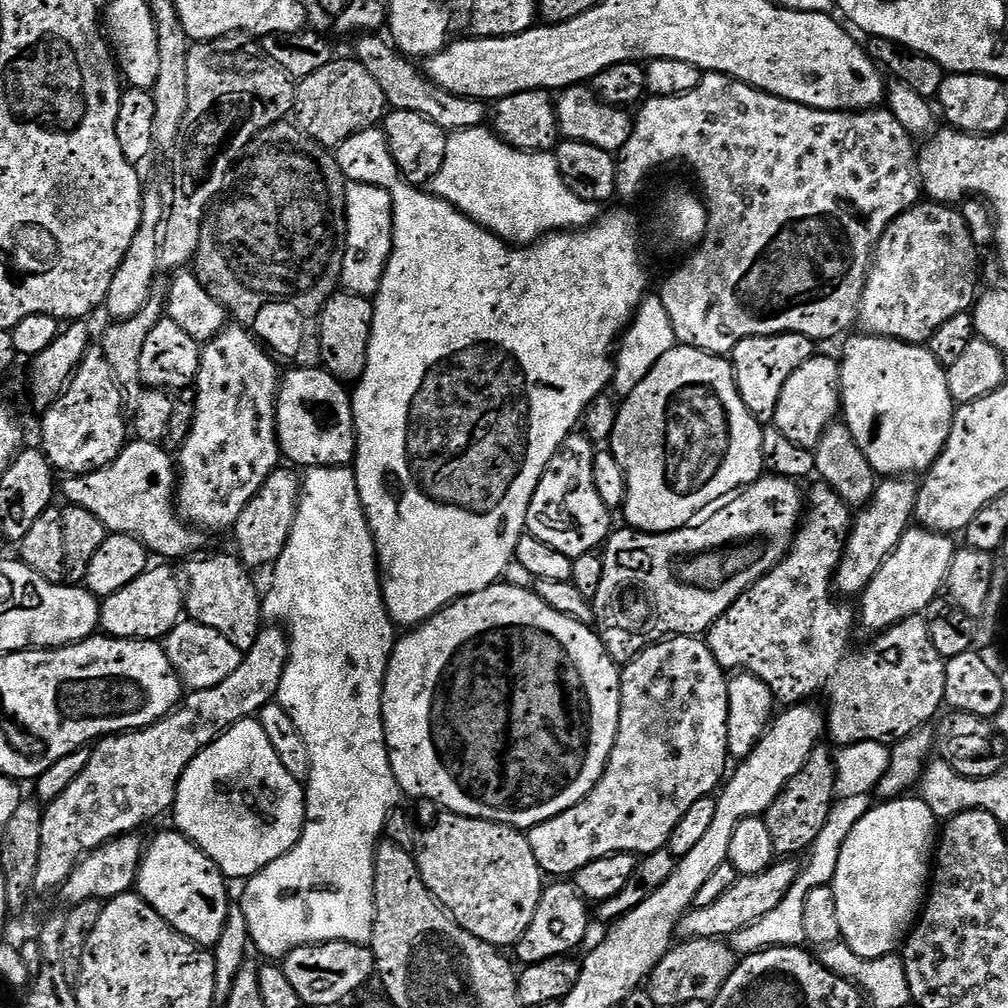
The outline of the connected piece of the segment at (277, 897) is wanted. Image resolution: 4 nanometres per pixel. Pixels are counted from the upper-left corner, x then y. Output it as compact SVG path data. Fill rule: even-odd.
M351 467L343 468L310 468L303 473L300 502L296 506L294 526L290 530L290 538L276 559L272 572L272 589L262 596L262 616L268 622L283 622L288 634L288 661L282 674L278 702L294 718L294 726L302 734L306 747L310 750L310 774L306 781L304 798L304 829L298 842L282 858L270 862L258 874L248 877L243 885L244 897L238 900L238 907L246 914L246 926L250 930L251 947L256 948L264 958L283 958L289 956L303 944L325 944L331 940L345 940L355 944L367 945L372 939L374 930L374 862L376 861L376 845L384 836L384 823L395 808L401 803L402 793L394 778L394 770L388 757L388 743L384 737L384 719L382 718L382 694L384 693L384 675L388 669L388 659L392 656L392 648L398 639L397 629L388 617L388 607L384 605L382 576L378 571L376 559L376 541L368 528L368 519L358 494L356 473Z

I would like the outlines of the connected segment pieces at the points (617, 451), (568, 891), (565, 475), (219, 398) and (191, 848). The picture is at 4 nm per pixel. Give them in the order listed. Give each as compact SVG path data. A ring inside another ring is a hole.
M673 350L662 354L662 358L654 366L651 376L647 376L644 383L639 384L636 391L627 396L626 404L628 404L628 408L621 407L619 409L618 423L614 426L610 439L610 451L620 458L622 470L628 473L627 527L645 532L667 532L674 528L687 528L697 517L707 513L710 506L731 497L740 489L748 487L765 475L764 459L762 458L764 428L755 414L746 410L746 402L742 402L742 394L738 394L736 376L732 373L731 363L725 357L715 356L713 352L697 352L695 350Z
M552 882L547 885L542 894L542 898L538 902L538 910L534 914L534 922L530 922L530 926L526 929L526 934L522 934L522 938L514 946L515 959L521 960L521 965L527 966L537 964L538 962L546 962L555 956L567 956L575 953L575 948L583 942L588 936L588 916L590 920L590 908L586 903L580 891L576 889L575 883L572 882Z
M573 434L569 436L546 466L546 470L538 482L538 490L534 490L534 498L530 502L528 511L527 531L531 536L546 542L546 546L554 546L554 550L573 558L587 552L597 551L607 541L614 528L612 525L613 513L602 502L602 498L598 498L598 490L592 482L593 455L594 444L587 435Z
M232 327L221 328L201 347L194 385L196 413L192 416L192 429L180 448L180 456L178 452L178 511L189 524L201 530L231 529L235 526L250 498L258 494L266 478L282 464L280 439L276 437L276 403L280 393L281 369L276 369L277 361L261 347L247 327Z
M178 830L160 832L147 841L135 891L174 930L201 946L214 946L222 938L230 901L226 877L209 856Z

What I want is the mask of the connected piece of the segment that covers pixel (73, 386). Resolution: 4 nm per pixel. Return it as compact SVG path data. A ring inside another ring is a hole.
M89 347L67 388L43 413L44 421L40 424L40 436L44 439L42 450L53 469L60 471L61 468L64 474L81 476L114 462L130 439L130 424L126 412L124 416L124 408L124 393L110 370L110 362L106 362L103 347Z

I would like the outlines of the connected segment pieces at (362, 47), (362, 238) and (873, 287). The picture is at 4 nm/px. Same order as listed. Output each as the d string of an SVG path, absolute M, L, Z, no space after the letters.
M380 34L361 35L357 39L360 41L356 44L354 59L366 66L366 70L370 70L370 74L378 81L378 86L382 86L382 94L393 109L422 114L422 118L434 122L434 126L449 134L479 128L489 119L490 108L485 101L442 90L435 82L429 80L417 65L416 69L412 65L415 63L409 57L382 37Z
M349 183L344 194L344 261L340 271L341 285L347 291L375 297L380 289L380 279L384 267L388 265L388 255L392 252L392 194L374 185Z
M921 202L894 218L872 255L872 267L868 270L868 281L858 309L858 324L864 327L861 329L873 336L887 336L889 340L900 340L904 344L927 345L942 322L954 318L954 314L969 311L976 303L976 279L980 276L980 256L976 252L979 252L978 245L970 238L962 214L947 203Z

